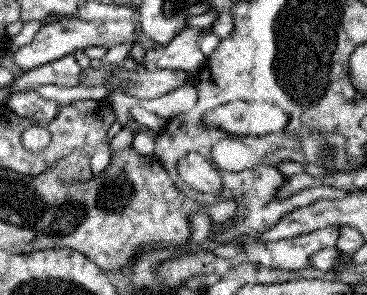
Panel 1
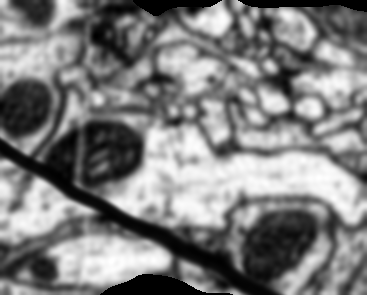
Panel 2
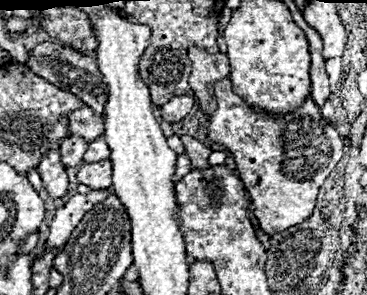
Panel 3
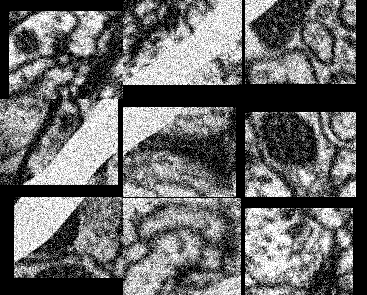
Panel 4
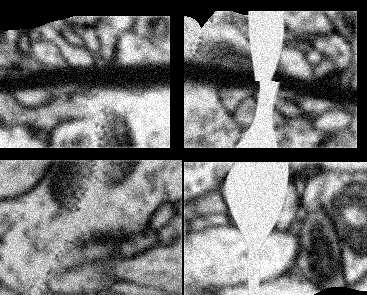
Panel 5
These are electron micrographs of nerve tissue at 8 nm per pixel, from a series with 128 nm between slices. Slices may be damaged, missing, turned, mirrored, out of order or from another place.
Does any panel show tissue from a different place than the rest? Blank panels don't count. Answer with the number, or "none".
3

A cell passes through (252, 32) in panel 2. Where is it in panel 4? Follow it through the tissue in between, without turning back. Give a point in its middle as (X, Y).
(8, 106)

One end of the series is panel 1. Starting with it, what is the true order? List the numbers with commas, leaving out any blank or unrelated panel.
1, 4, 2, 5

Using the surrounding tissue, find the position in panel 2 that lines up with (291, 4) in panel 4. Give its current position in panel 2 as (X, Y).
(17, 6)

